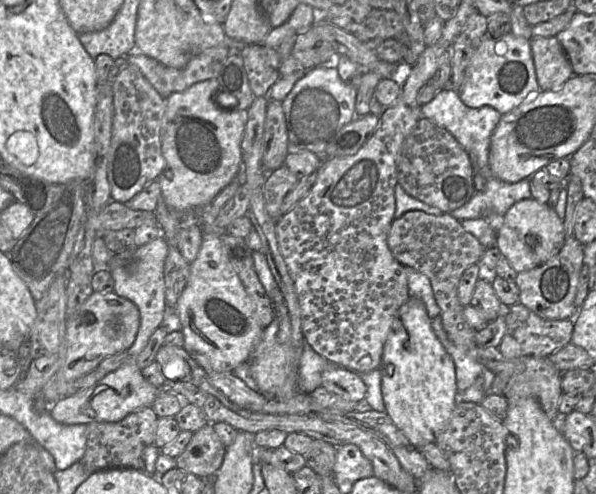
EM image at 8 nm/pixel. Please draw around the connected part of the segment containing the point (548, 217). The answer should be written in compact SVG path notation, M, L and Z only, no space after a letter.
M530 197L514 203L505 213L497 231L496 246L514 270L519 273L545 264L559 253L564 242L565 231L563 220L557 215L554 208L548 203L541 204Z

